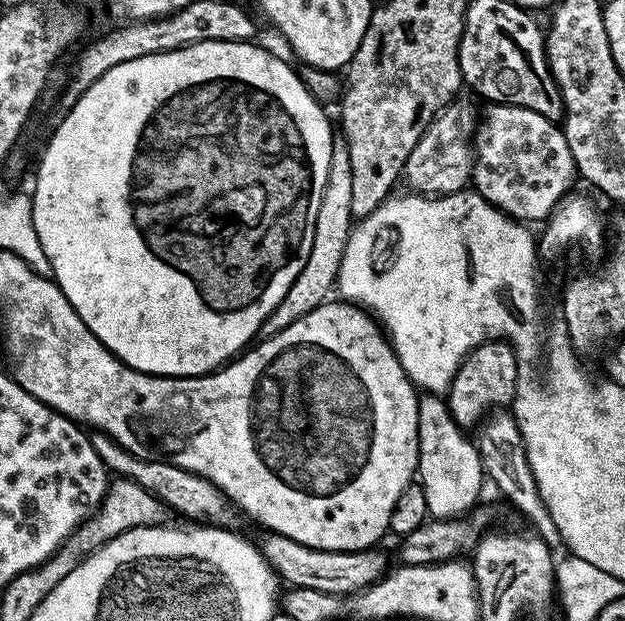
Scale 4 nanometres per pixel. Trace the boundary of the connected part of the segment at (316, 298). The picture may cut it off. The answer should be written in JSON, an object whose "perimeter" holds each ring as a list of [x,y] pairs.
{"perimeter":[[[344,138],[333,140],[331,163],[328,165],[327,185],[323,189],[323,198],[319,205],[319,214],[315,221],[315,236],[312,238],[311,253],[307,263],[300,270],[298,277],[292,282],[291,289],[285,294],[288,304],[299,305],[295,309],[296,316],[305,316],[314,311],[330,296],[336,284],[338,270],[341,267],[346,243],[353,228],[351,213],[352,180],[350,154],[347,151]]]}

